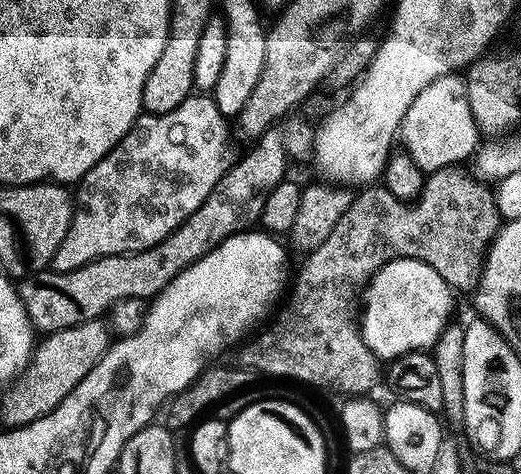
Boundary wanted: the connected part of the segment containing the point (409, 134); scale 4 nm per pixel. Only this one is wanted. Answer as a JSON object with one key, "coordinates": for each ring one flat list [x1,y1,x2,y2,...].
{"coordinates":[[457,72,437,77,435,81,428,83,428,87,424,87,424,91,420,91,420,95,416,95,416,99,412,99,412,107,408,107,408,115,404,115,402,120,400,141,401,144,402,141,406,144,403,145,405,153,426,175,432,174,438,169,461,166,473,158,480,145,480,134,476,119,472,115,470,100,466,96,466,82]]}

